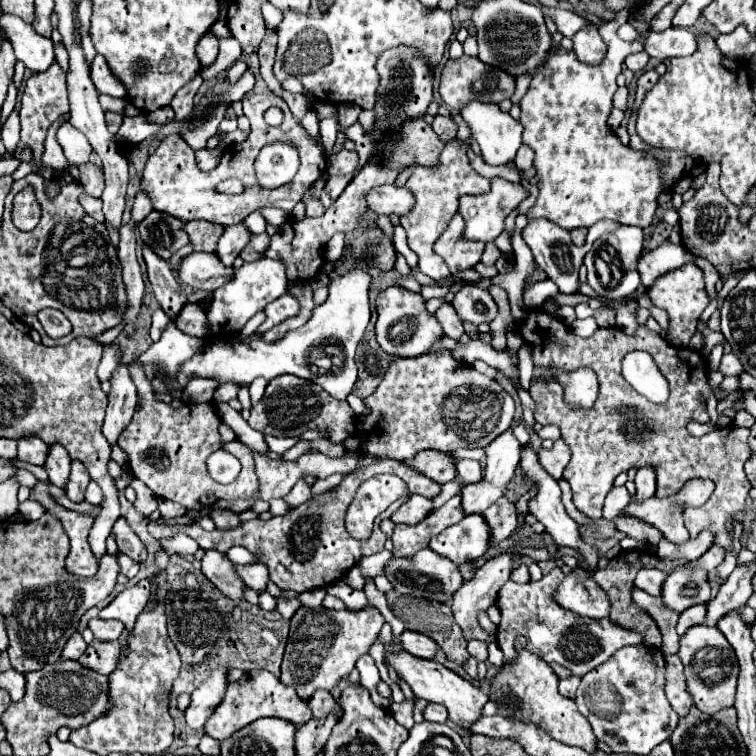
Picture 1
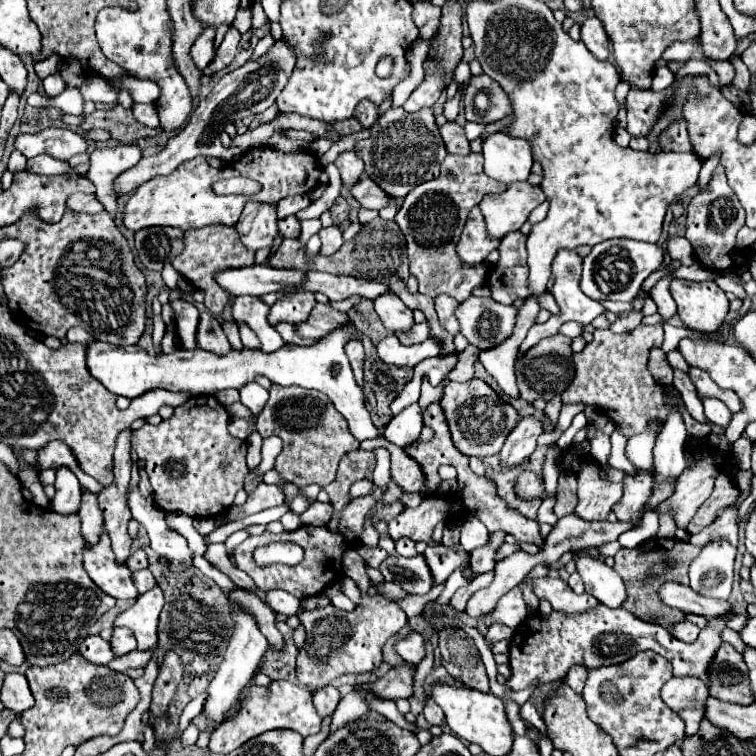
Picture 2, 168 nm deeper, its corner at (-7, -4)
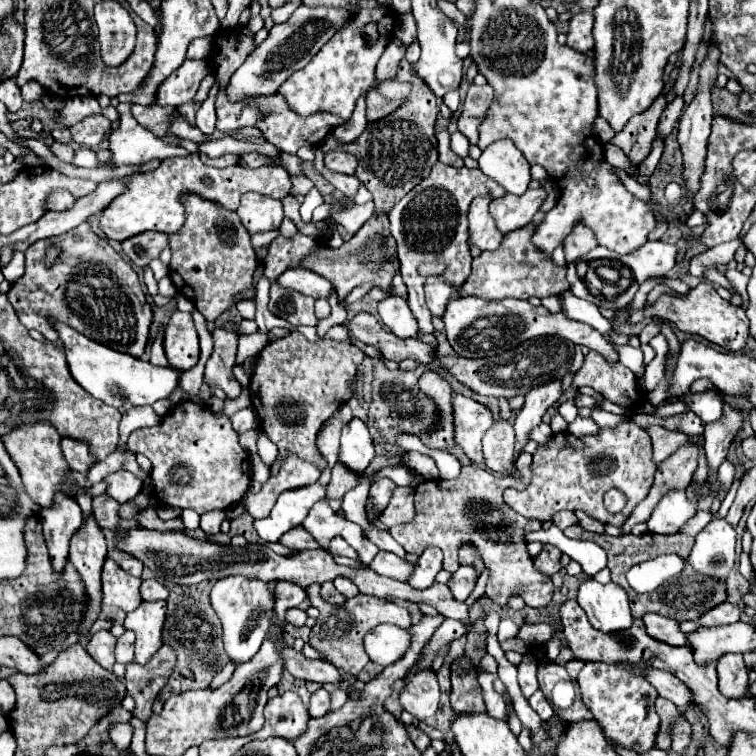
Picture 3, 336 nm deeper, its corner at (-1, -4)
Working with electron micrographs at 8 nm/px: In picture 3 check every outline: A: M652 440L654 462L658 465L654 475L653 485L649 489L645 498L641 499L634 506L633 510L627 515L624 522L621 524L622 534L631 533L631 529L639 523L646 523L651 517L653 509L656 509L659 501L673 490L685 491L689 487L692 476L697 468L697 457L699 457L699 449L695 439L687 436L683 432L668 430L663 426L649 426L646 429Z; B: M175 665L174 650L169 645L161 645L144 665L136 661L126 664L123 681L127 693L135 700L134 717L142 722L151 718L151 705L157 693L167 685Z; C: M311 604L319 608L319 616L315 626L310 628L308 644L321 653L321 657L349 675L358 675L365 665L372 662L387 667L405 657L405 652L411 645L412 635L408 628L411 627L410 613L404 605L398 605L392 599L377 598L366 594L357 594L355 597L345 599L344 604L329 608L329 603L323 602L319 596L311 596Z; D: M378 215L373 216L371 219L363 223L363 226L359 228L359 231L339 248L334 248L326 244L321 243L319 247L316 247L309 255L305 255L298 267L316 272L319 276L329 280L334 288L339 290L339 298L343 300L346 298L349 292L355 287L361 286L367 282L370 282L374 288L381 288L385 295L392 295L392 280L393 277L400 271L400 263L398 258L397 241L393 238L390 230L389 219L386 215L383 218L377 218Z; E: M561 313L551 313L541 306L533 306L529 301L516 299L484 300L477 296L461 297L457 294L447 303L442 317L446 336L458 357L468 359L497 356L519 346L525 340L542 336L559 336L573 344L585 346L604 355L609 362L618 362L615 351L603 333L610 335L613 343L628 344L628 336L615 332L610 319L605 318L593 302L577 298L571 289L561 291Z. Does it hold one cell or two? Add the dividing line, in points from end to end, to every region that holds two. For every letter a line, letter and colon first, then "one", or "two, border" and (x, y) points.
A: two, border (692, 439), (674, 452), (657, 464)
B: one
C: two, border (407, 629), (389, 623), (376, 625), (363, 638), (365, 654), (370, 659)
D: one
E: two, border (561, 313), (571, 319), (591, 325), (602, 334)

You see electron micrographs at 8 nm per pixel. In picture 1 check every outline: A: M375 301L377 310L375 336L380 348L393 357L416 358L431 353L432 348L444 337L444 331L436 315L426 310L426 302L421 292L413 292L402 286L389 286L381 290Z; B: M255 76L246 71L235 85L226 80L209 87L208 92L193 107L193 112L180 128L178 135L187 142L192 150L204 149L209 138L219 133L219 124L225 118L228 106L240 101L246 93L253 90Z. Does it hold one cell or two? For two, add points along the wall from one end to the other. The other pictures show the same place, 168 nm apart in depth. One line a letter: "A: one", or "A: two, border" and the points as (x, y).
A: one
B: one

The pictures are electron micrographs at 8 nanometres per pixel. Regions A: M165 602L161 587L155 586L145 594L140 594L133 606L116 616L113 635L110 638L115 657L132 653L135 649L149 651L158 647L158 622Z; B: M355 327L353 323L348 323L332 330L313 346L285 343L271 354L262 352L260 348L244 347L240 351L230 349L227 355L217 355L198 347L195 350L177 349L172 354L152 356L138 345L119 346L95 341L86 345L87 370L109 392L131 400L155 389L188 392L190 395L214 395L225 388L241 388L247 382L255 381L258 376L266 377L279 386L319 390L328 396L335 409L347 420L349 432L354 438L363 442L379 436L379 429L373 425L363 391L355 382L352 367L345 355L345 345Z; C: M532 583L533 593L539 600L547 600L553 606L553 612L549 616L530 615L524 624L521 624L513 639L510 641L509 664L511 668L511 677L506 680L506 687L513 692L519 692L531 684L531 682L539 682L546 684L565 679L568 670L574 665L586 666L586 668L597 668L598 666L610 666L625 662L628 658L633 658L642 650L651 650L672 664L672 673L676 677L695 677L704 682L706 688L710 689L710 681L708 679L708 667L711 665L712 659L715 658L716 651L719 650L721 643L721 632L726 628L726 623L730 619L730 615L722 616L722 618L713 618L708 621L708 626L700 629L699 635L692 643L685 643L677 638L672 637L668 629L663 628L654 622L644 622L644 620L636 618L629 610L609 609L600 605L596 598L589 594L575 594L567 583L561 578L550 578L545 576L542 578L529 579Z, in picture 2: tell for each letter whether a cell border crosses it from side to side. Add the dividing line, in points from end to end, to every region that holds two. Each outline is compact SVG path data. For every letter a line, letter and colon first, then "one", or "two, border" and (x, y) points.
A: two, border (114, 627), (123, 626), (128, 628), (134, 636), (137, 648)
B: one
C: two, border (600, 605), (586, 609), (583, 612), (566, 613), (557, 610), (553, 611)

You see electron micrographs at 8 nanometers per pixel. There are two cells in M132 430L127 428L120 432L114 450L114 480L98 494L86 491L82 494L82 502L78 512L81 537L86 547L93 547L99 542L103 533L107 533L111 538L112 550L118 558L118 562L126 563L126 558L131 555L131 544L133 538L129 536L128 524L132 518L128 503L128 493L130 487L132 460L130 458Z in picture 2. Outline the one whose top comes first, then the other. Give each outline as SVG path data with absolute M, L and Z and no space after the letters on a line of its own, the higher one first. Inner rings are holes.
M127 428L120 432L117 437L117 443L114 450L114 480L109 486L106 486L97 494L99 509L104 516L106 533L111 538L112 550L118 558L118 562L126 563L126 558L131 555L131 544L133 538L129 536L128 524L132 518L131 510L128 503L128 493L130 487L132 460L130 458L132 430Z
M86 491L82 494L82 502L77 515L79 519L81 537L86 547L93 547L106 533L104 516L99 509L97 494Z

